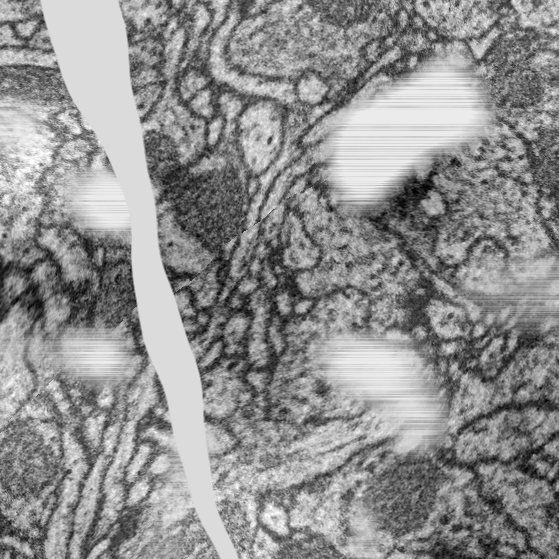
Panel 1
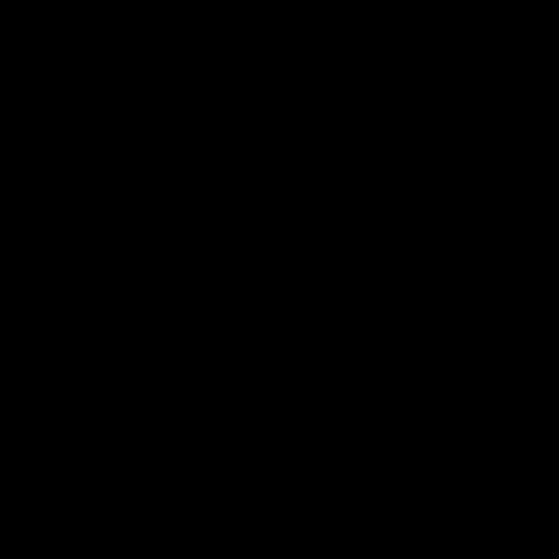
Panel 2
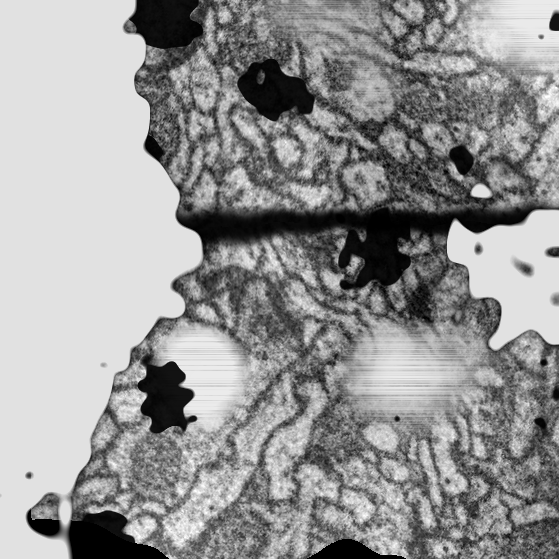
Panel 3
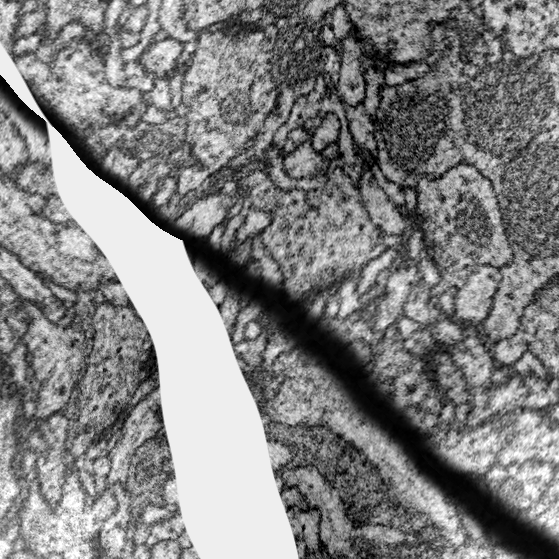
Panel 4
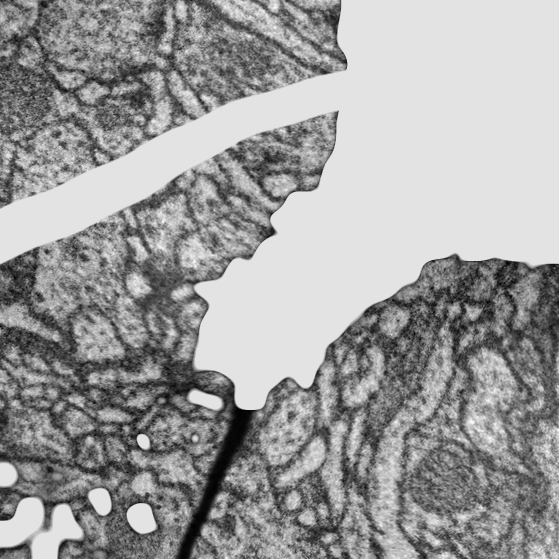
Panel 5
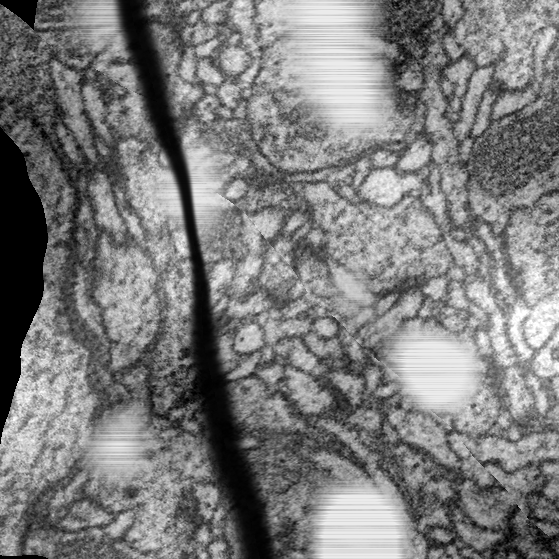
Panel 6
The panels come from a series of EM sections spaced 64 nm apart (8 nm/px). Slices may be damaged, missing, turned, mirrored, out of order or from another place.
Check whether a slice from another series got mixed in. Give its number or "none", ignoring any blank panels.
none

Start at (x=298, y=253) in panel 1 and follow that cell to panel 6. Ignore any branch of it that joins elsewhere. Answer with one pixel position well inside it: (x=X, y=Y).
(x=391, y=250)

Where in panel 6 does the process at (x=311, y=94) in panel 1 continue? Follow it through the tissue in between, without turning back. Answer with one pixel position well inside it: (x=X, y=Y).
(x=383, y=188)

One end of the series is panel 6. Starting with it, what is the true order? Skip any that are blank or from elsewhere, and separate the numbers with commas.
6, 4, 3, 5, 1

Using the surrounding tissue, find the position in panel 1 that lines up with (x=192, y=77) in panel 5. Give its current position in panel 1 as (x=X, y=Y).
(x=383, y=27)

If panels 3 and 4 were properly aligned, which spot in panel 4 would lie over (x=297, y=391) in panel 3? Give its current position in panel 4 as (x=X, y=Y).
(x=342, y=408)

